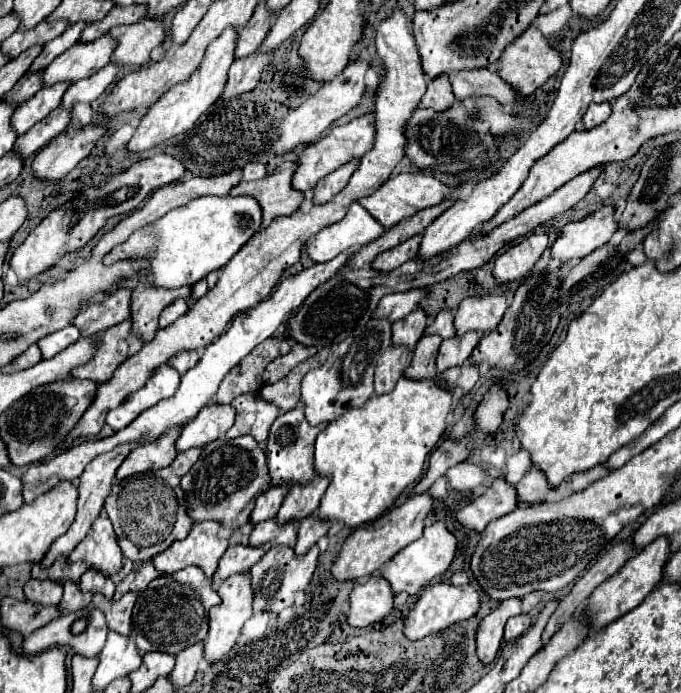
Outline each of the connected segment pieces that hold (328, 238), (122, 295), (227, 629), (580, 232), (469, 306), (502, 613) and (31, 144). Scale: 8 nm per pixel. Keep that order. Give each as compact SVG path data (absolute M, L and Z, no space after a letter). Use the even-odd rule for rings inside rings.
M354 202L354 204L348 208L348 214L346 214L340 222L334 222L332 226L326 226L322 232L318 232L318 234L306 244L306 250L308 250L308 254L310 254L310 258L312 258L314 262L328 262L328 260L336 258L338 254L346 252L346 250L352 248L352 246L360 248L360 246L364 246L364 244L370 244L370 242L378 240L382 234L384 234L384 226L378 224L376 218L374 218L364 206L360 206L358 202Z
M116 290L114 294L108 294L100 302L92 302L86 306L86 310L80 310L80 314L74 318L74 326L82 330L82 336L98 334L114 324L120 324L130 318L130 290Z
M234 574L230 576L226 582L220 584L218 588L218 596L222 598L222 602L214 608L210 608L210 628L208 628L208 636L204 640L204 658L214 664L220 662L234 646L244 622L252 616L252 586L250 586L250 576L248 574Z
M604 206L582 222L564 226L562 234L552 246L552 258L560 260L562 264L574 264L596 248L604 246L616 230L618 224L614 220L614 206Z
M480 296L480 298L466 298L454 312L454 328L456 336L462 336L470 330L478 332L492 332L504 312L508 308L508 300L504 296Z
M508 598L500 602L500 606L480 622L476 634L476 646L478 646L478 658L484 664L494 662L504 638L506 622L508 618L518 614L522 614L522 598Z
M64 108L52 110L44 120L40 120L36 126L32 126L26 134L18 136L14 142L14 150L22 156L34 156L40 148L44 148L52 138L64 132L64 128L70 122L70 112Z

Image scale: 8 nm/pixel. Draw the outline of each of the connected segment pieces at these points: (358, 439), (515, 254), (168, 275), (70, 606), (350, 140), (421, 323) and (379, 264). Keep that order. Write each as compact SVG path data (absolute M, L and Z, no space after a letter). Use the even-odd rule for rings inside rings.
M400 378L390 394L374 396L366 402L364 408L350 410L336 422L328 424L326 430L318 434L314 452L316 476L330 478L328 492L322 498L316 516L320 520L342 522L348 528L356 528L372 522L382 512L386 512L400 498L406 486L420 480L426 456L446 430L446 416L450 412L450 406L452 406L452 394L448 390L442 390L436 384L436 380L416 382Z
M532 234L524 238L520 244L514 244L496 258L492 272L494 280L498 284L510 284L514 280L526 278L532 272L538 258L542 256L542 252L546 250L546 246L548 246L546 234Z
M202 196L190 202L188 206L182 206L178 210L168 212L164 218L154 222L148 228L142 228L134 232L122 246L116 246L108 256L106 264L112 264L122 258L146 258L150 260L146 268L146 278L162 288L180 288L186 284L196 284L198 280L206 278L212 270L222 268L258 230L262 224L262 210L258 206L256 198L250 196Z
M66 582L64 586L64 598L60 602L60 608L66 612L74 612L74 610L84 610L92 600L92 592L80 592L78 590L78 584L72 584L72 582Z
M366 114L366 116L354 118L352 122L344 126L332 128L328 136L310 144L302 154L298 154L298 168L294 172L294 188L302 192L310 190L322 178L326 178L326 174L332 174L334 170L338 170L338 166L344 166L350 160L360 160L364 154L368 154L374 148L374 134L376 134L374 114Z
M422 308L410 312L404 320L392 324L392 344L414 348L426 328L426 314Z
M416 234L416 236L408 238L406 242L402 242L400 246L382 252L382 254L376 256L376 260L372 262L372 268L378 270L378 272L390 272L390 270L402 266L404 262L408 262L408 260L412 260L412 258L416 256L418 246L420 246L420 240L422 240L422 234Z

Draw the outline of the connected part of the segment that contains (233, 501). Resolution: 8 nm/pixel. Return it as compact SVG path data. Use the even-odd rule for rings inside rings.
M250 436L240 438L218 438L210 442L198 462L190 468L190 472L182 478L182 490L186 496L186 512L194 522L214 520L224 528L242 528L252 512L252 504L264 486L268 484L268 468L266 456L260 444Z

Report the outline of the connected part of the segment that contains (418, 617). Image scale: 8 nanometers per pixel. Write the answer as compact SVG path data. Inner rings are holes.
M438 582L438 584L430 584L422 590L418 602L414 604L414 608L410 610L410 614L406 616L406 626L404 626L404 634L410 640L420 640L428 634L434 632L442 632L448 626L468 620L472 618L480 608L480 594L472 584L462 584L462 586L454 586L450 582Z

